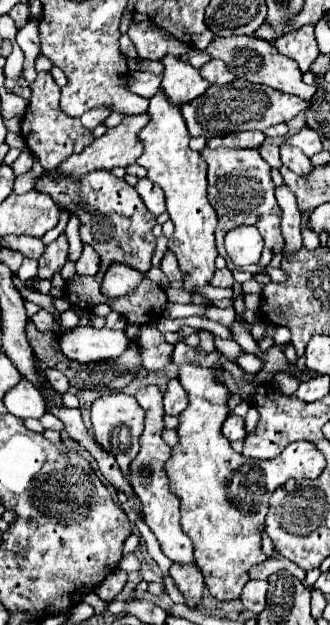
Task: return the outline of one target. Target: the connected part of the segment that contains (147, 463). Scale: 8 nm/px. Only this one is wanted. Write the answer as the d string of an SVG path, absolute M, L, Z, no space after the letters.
M151 385L151 387L139 389L135 399L145 409L145 431L141 433L141 451L135 457L135 461L131 461L131 471L133 471L131 473L131 487L137 493L137 497L141 499L143 521L147 519L145 523L155 533L163 553L173 563L195 565L193 543L183 533L183 529L179 525L179 499L171 493L171 489L167 485L167 475L163 473L163 465L165 465L165 461L171 453L171 447L167 443L163 443L163 439L161 439L161 431L163 431L163 393L157 387Z

